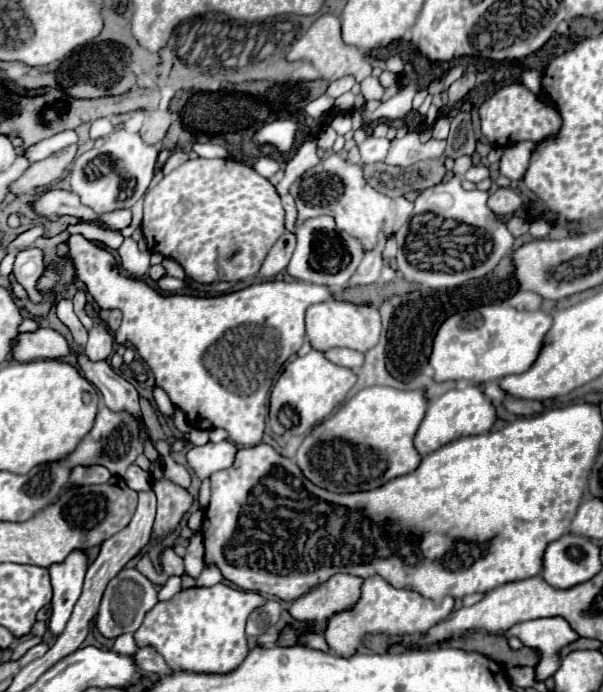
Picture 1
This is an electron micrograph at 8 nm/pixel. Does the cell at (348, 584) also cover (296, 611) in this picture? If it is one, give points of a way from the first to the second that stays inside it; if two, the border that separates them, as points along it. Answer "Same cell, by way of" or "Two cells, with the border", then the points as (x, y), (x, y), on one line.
Same cell, by way of (325, 609)

